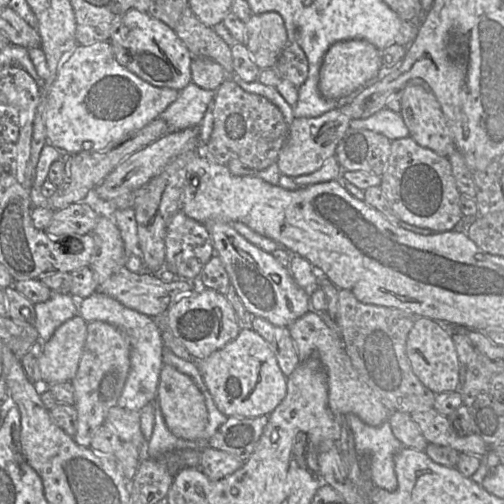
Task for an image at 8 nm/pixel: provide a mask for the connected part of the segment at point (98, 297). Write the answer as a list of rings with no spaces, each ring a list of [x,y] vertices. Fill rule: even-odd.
[[[95,292],[83,300],[78,300],[78,315],[87,323],[102,321],[111,324],[121,330],[130,341],[130,370],[117,405],[140,412],[147,404],[155,402],[160,372],[164,365],[164,343],[155,319],[127,308],[116,299],[101,292]]]

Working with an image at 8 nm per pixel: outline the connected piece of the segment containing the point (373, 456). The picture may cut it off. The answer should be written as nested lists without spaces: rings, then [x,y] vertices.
[[[345,415],[353,433],[358,457],[369,456],[371,478],[375,486],[394,491],[398,482],[395,474],[394,457],[403,447],[393,435],[389,421],[379,426],[363,422],[357,415]]]

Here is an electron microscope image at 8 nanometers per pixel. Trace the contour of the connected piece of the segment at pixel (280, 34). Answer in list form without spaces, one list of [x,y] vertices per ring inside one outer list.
[[[275,11],[252,13],[245,26],[245,45],[255,63],[260,69],[275,67],[279,55],[288,44],[282,16]]]

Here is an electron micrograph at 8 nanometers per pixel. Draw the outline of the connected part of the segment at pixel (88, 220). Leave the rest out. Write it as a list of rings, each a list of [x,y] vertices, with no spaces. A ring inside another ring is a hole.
[[[79,202],[54,212],[48,227],[44,230],[55,242],[65,238],[91,234],[99,214],[87,203]]]

